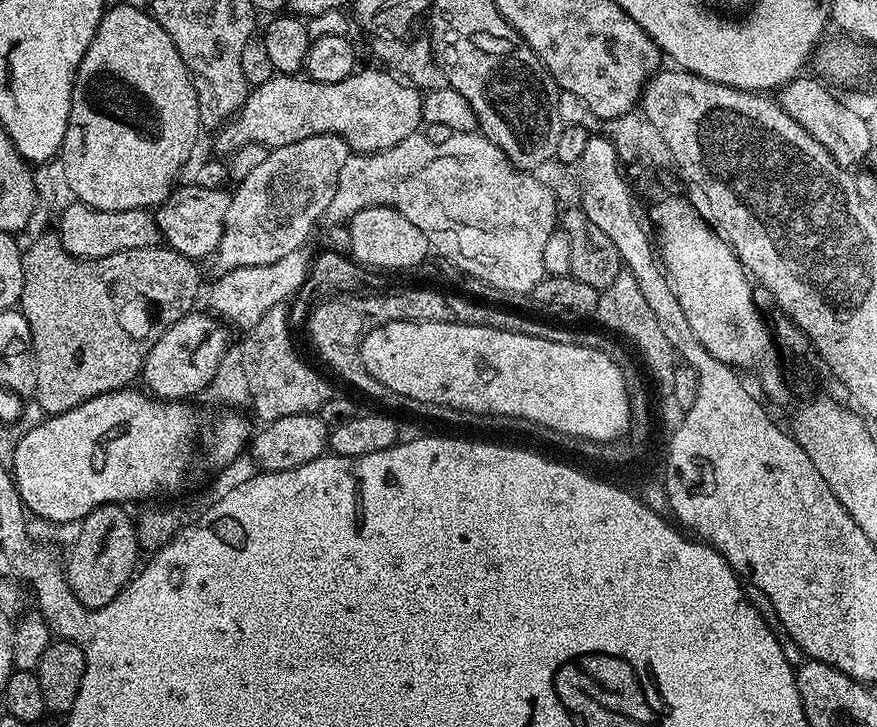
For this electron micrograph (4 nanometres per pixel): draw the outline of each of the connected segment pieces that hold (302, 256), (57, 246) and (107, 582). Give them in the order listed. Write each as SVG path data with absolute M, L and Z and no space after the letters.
M308 246L299 248L284 255L283 258L278 258L278 262L270 262L266 266L242 266L220 274L224 276L218 277L213 282L212 289L209 292L207 289L206 292L206 300L208 296L208 304L213 308L211 311L225 325L233 324L234 327L244 328L244 330L251 330L258 326L259 320L268 310L291 301L306 282L314 259L314 252L310 249L311 247Z
M59 235L40 236L33 242L29 248L25 247L22 252L22 294L18 305L19 312L26 318L30 326L30 338L32 339L32 357L36 367L36 390L34 400L41 406L44 414L55 414L74 410L74 406L82 406L90 398L98 398L98 394L107 392L117 392L119 388L129 387L133 383L132 379L139 377L144 371L146 354L162 338L162 334L174 322L178 322L183 316L188 315L197 307L196 299L201 299L202 288L200 292L200 272L197 261L186 258L178 254L174 249L167 246L157 246L154 248L143 248L142 250L122 250L118 254L110 254L106 258L97 260L79 260L72 256L62 246Z
M116 504L93 508L79 523L80 528L64 566L64 580L73 594L75 603L92 611L101 609L114 600L135 575L140 547L137 542L135 521Z

